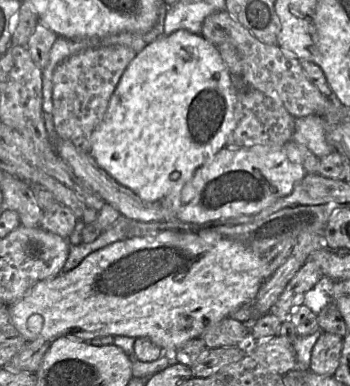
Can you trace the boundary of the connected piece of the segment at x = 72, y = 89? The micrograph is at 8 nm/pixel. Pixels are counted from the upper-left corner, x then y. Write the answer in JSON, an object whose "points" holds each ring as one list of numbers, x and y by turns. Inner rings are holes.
{"points":[[121,45,89,48,61,62,53,73,52,119,58,138,91,153,92,135,107,110,110,99,137,53]]}

